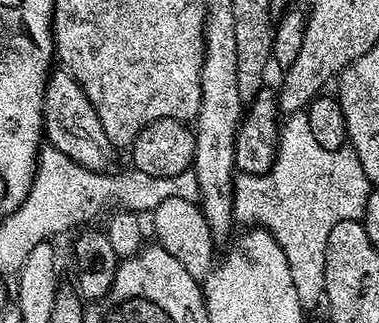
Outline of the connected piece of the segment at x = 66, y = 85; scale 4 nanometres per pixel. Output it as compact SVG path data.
M56 71L49 75L48 84L44 88L43 135L47 143L62 150L66 158L78 162L83 168L89 168L92 172L108 172L111 169L114 145L110 138L106 138L102 122L98 122L98 114L94 106L90 106L90 98L86 98L82 86L78 86L78 82L69 72Z

